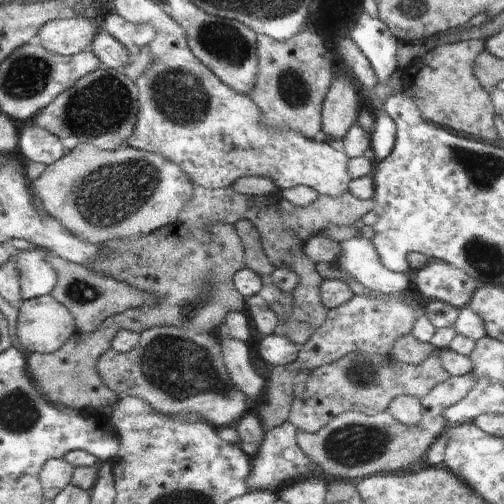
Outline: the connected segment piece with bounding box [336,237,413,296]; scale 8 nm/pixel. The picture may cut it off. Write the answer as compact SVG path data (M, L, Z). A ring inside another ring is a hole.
M364 237L353 238L341 244L341 255L336 262L343 268L350 276L353 276L360 284L363 284L367 289L376 291L380 294L400 296L402 293L410 291L412 288L412 281L406 274L387 269L380 260L376 247L370 239Z

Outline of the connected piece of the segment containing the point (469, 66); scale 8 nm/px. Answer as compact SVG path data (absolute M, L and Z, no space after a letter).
M480 39L438 45L406 70L402 70L400 78L404 94L414 101L422 120L436 123L441 127L446 126L454 132L465 132L466 136L474 136L480 141L498 140L491 96L473 73L476 57L485 48L485 41Z

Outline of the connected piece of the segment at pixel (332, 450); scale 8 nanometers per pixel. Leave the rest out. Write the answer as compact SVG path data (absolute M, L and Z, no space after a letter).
M470 372L465 375L450 376L444 382L441 382L440 384L434 386L434 388L432 388L432 390L430 390L430 392L426 396L423 396L420 399L421 405L423 406L423 411L422 411L420 422L415 427L406 427L405 424L402 424L400 421L397 421L387 410L373 415L367 415L360 411L346 411L330 419L330 422L327 422L321 429L318 429L315 433L298 431L296 435L298 446L305 452L305 455L308 456L308 458L310 458L312 464L314 464L314 466L323 475L325 479L328 478L340 479L344 477L344 478L348 478L348 480L360 480L363 479L364 477L379 475L381 472L400 473L400 472L407 472L408 470L417 469L423 464L426 451L430 448L430 446L432 446L432 444L434 444L434 441L445 432L446 427L449 426L448 422L446 422L445 418L443 417L443 410L447 409L449 406L452 406L453 404L456 404L459 400L462 400L462 398L464 398L464 395L468 393L469 390L474 386L474 383L475 383L475 378L473 374Z

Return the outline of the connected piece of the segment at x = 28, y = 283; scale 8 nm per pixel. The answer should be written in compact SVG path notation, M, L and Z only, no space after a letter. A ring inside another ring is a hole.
M41 247L34 251L20 252L17 267L22 288L21 302L48 295L57 282L57 272L47 260L51 252L45 253Z

